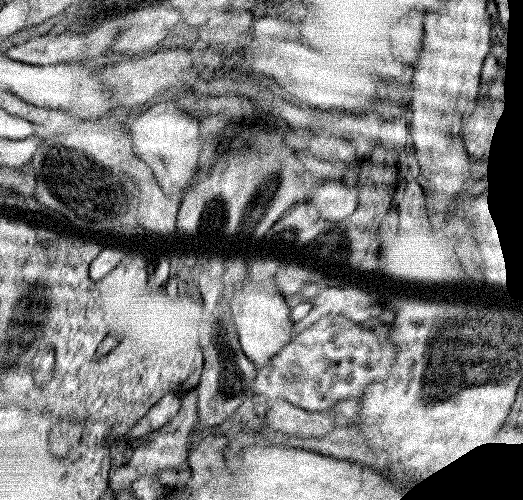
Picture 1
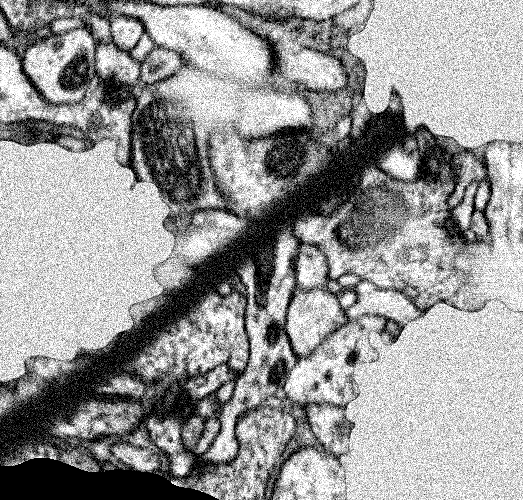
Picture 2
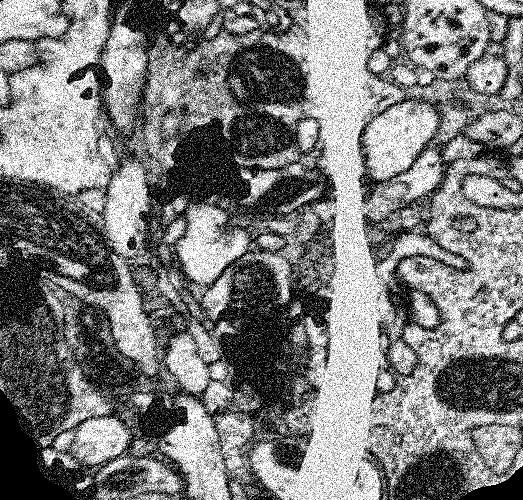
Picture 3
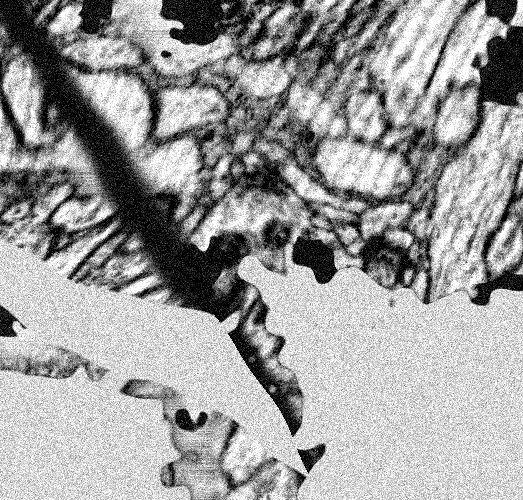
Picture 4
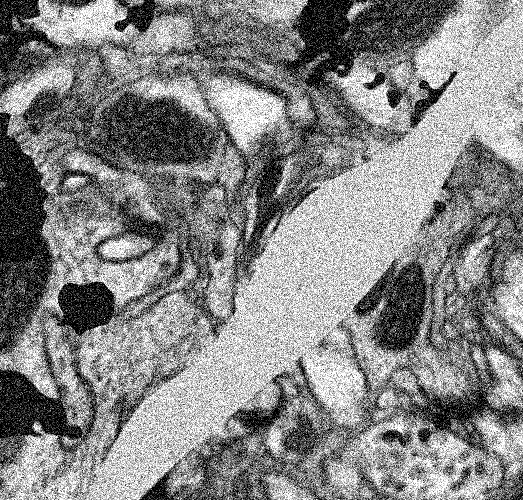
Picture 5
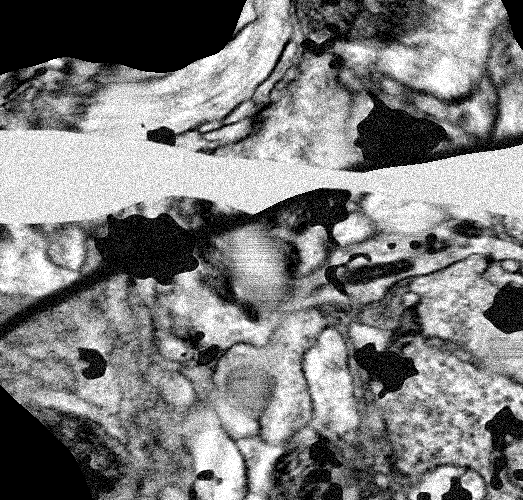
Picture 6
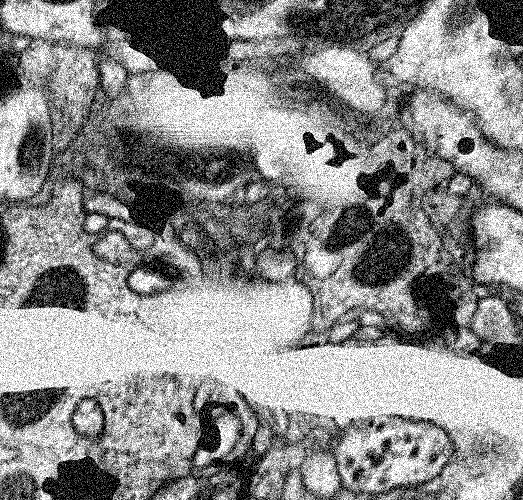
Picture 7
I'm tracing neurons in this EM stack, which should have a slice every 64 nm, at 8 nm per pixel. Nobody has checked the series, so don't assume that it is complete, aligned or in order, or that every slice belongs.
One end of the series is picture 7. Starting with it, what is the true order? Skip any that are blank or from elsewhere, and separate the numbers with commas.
7, 3, 5, 1, 4, 2, 6

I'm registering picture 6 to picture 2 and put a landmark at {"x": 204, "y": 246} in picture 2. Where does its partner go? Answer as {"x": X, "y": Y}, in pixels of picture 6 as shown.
{"x": 358, "y": 411}

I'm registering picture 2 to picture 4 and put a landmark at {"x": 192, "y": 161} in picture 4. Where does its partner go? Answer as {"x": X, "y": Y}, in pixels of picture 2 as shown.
{"x": 312, "y": 124}

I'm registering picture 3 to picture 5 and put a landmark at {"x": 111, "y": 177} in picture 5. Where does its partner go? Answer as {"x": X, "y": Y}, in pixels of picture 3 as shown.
{"x": 319, "y": 343}

